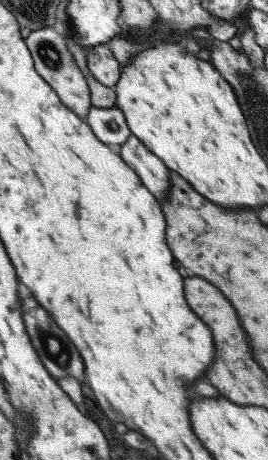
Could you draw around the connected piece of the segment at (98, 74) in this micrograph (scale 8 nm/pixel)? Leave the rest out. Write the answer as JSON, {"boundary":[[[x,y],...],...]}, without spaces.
{"boundary":[[[106,44],[86,48],[85,60],[91,77],[104,87],[112,88],[118,81],[121,65],[112,57],[112,52]]]}

